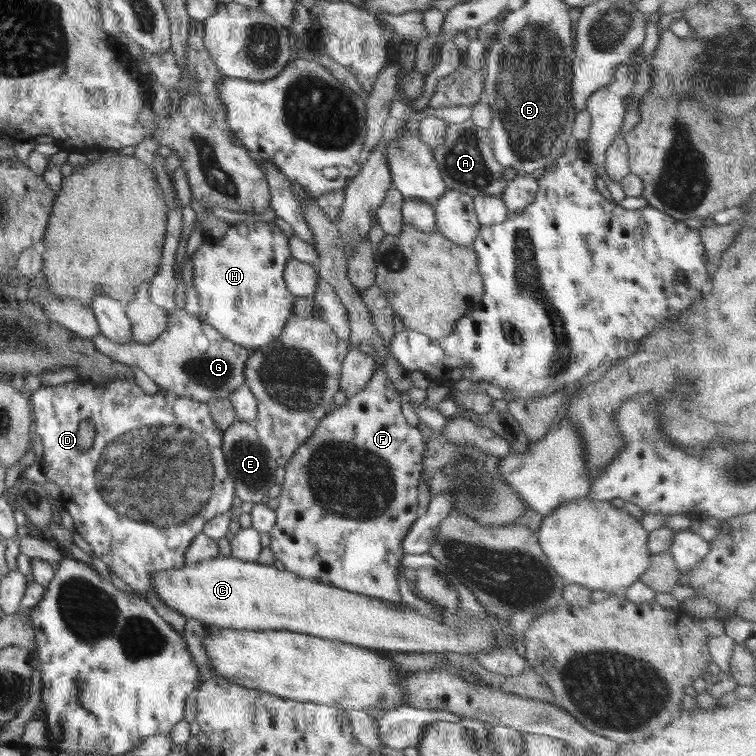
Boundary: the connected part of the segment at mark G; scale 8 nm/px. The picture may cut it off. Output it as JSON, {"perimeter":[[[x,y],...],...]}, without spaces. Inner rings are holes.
{"perimeter":[[[175,309],[169,313],[167,329],[149,343],[115,343],[100,332],[91,339],[98,352],[118,363],[140,369],[159,387],[164,387],[178,396],[205,403],[214,397],[226,399],[238,386],[245,384],[246,360],[252,353],[249,347],[240,346],[224,338],[198,315],[188,314],[184,309]]]}

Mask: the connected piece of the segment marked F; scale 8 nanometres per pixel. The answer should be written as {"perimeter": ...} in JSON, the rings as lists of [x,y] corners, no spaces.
{"perimeter":[[[377,361],[374,375],[370,382],[353,397],[348,398],[346,404],[341,408],[334,407],[331,411],[318,423],[310,438],[303,442],[294,456],[283,466],[286,471],[284,482],[281,485],[280,504],[276,513],[276,522],[269,530],[271,543],[269,549],[275,554],[286,570],[292,571],[304,578],[315,579],[324,584],[336,585],[338,588],[364,594],[368,597],[386,600],[398,606],[406,605],[402,600],[400,589],[398,586],[399,576],[402,575],[403,568],[399,569],[400,560],[405,552],[402,548],[402,541],[406,533],[411,529],[414,521],[420,518],[424,509],[419,508],[418,502],[418,480],[420,480],[423,472],[423,452],[425,451],[425,441],[422,432],[418,426],[414,427],[408,424],[406,418],[402,414],[402,401],[399,391],[396,390],[386,370],[381,366],[381,361]]]}

